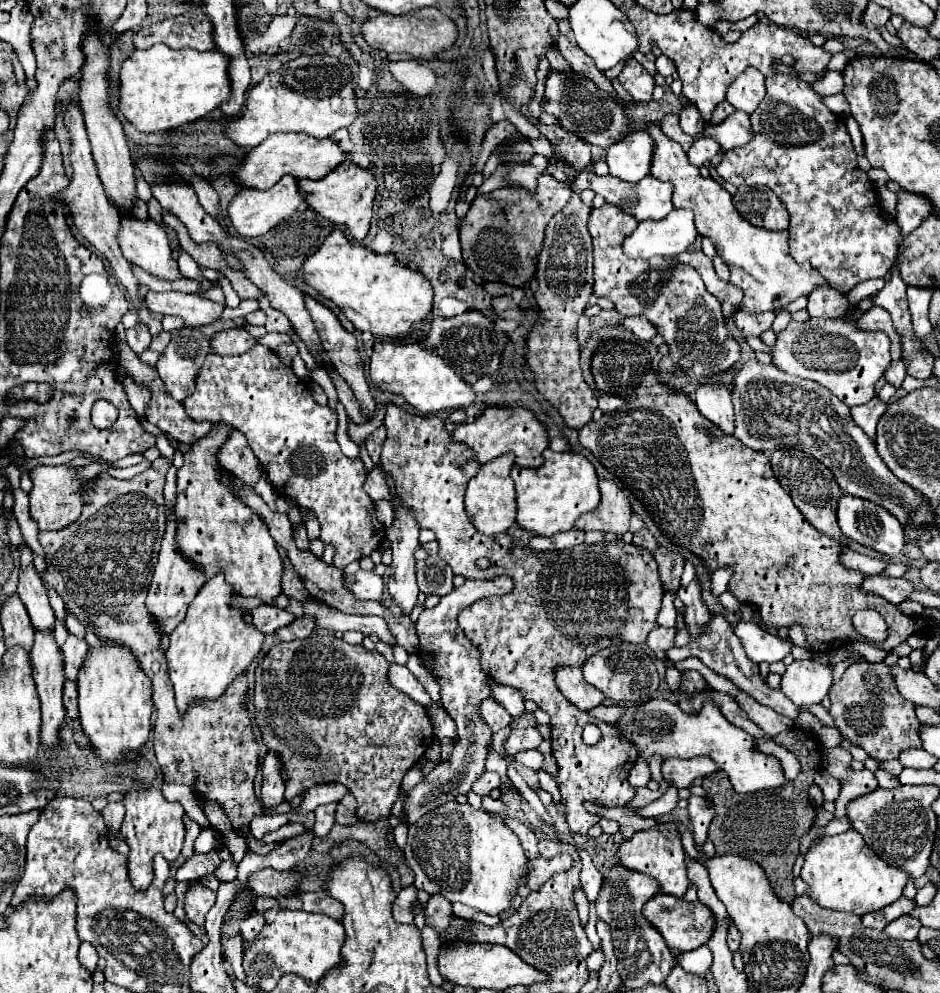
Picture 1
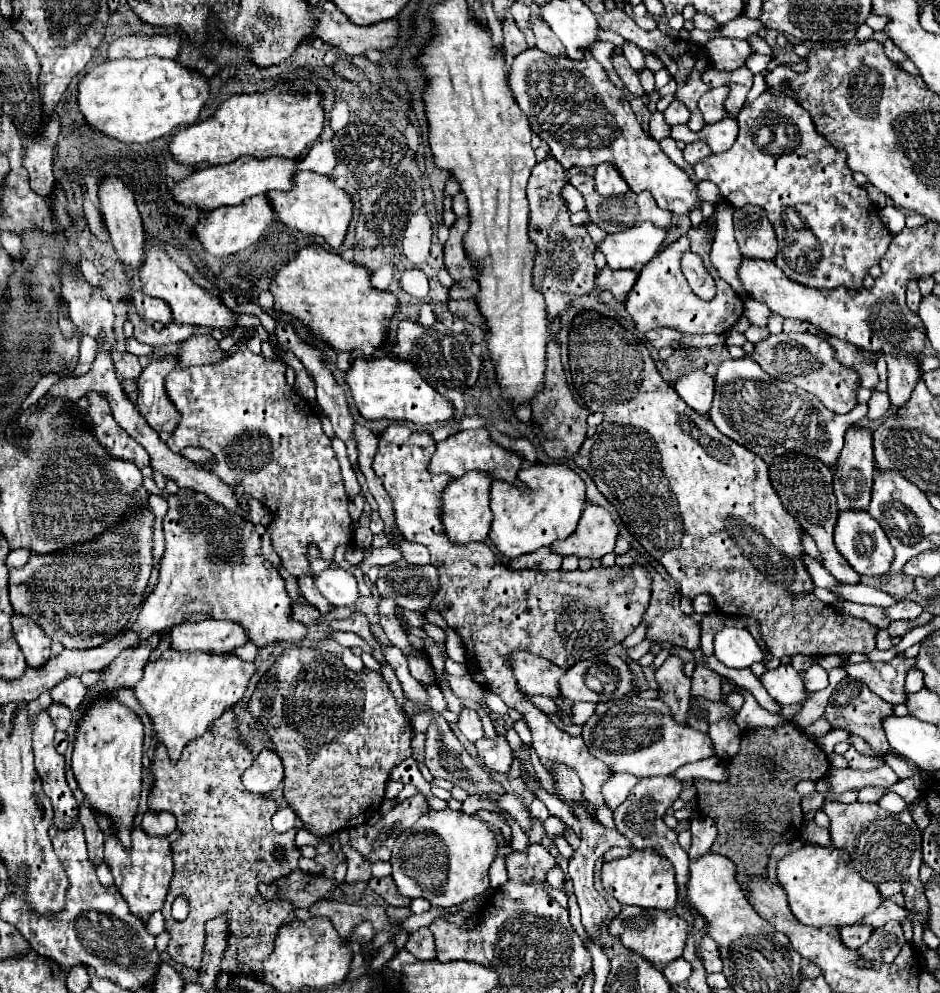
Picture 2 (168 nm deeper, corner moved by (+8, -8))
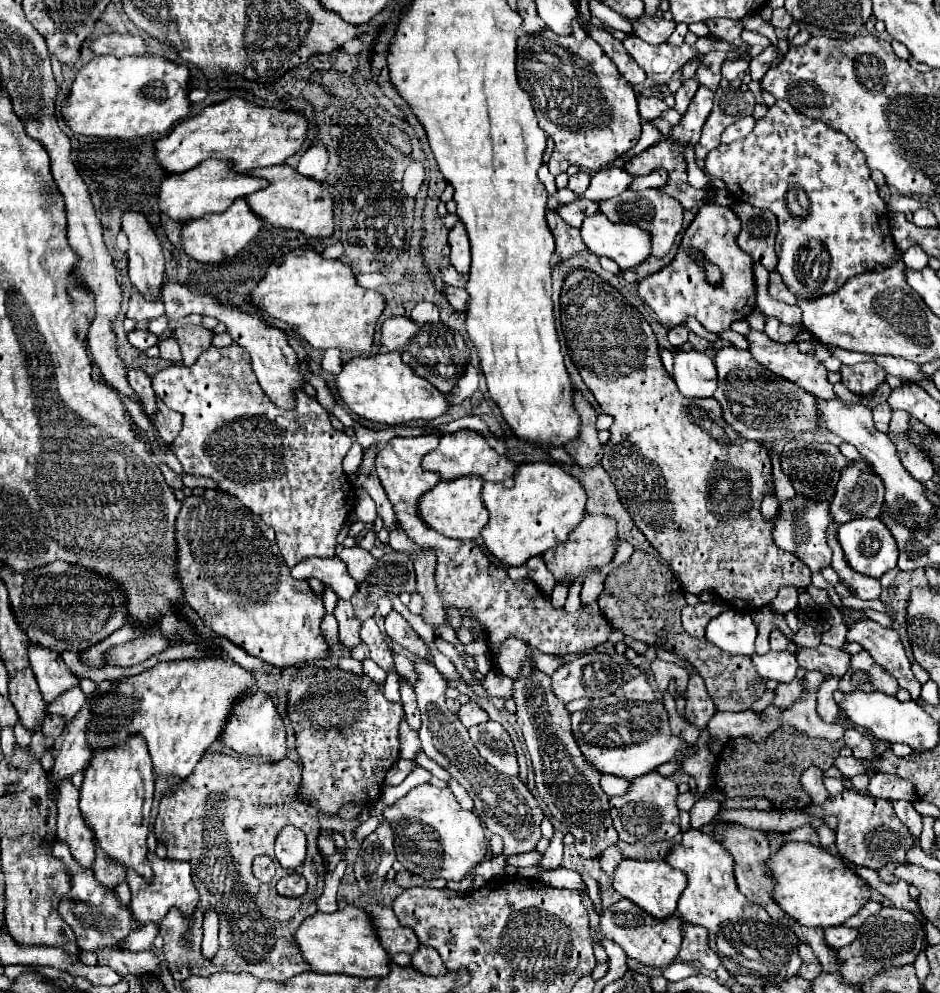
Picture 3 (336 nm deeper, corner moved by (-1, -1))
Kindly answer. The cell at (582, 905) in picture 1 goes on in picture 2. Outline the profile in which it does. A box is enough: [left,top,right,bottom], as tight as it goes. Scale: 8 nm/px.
[547,866,565,890]

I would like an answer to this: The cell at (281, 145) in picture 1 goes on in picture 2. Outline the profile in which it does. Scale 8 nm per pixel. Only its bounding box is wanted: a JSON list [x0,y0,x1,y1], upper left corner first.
[173,156,299,210]

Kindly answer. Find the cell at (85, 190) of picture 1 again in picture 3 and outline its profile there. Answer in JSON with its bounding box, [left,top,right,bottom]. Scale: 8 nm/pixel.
[158,337,182,365]

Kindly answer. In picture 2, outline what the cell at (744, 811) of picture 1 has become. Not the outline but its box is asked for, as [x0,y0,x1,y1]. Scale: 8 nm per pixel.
[693,722,829,888]

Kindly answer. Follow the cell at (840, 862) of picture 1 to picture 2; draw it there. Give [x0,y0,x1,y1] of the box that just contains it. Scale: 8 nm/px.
[777,844,883,926]

